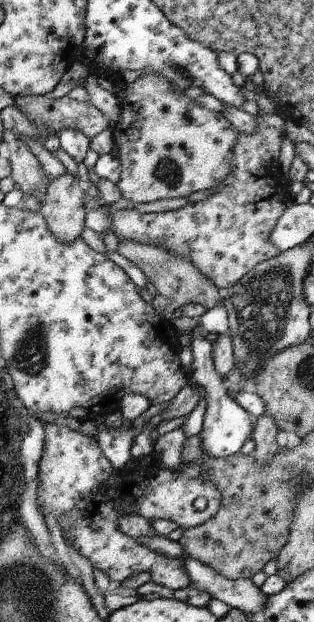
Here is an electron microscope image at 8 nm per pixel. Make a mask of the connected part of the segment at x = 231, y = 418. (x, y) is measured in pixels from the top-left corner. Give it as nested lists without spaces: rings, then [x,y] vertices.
[[[197,326],[190,333],[182,333],[182,335],[191,336],[192,364],[189,371],[194,384],[204,389],[204,397],[206,397],[206,412],[199,432],[200,447],[210,457],[223,458],[240,452],[242,445],[253,434],[255,418],[227,395],[224,379],[214,369],[212,342],[205,338],[203,331],[200,326]]]

